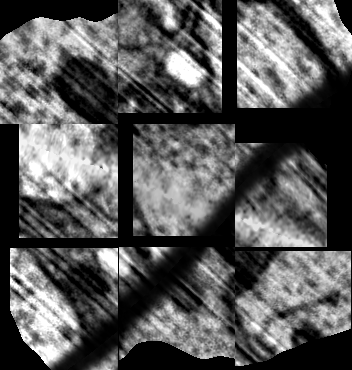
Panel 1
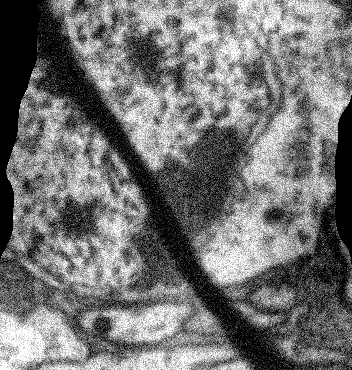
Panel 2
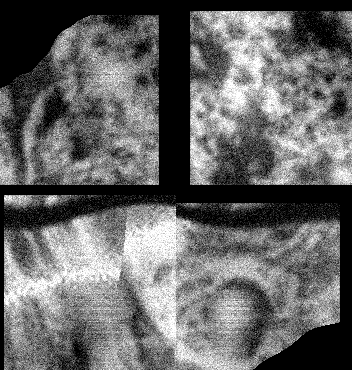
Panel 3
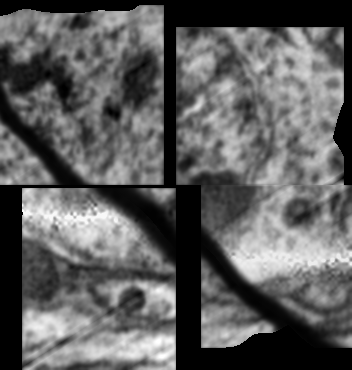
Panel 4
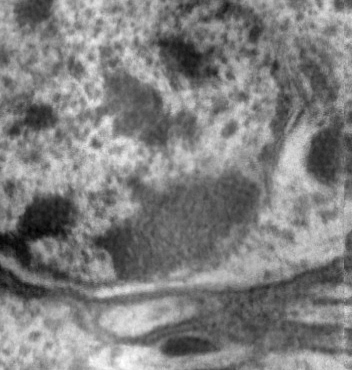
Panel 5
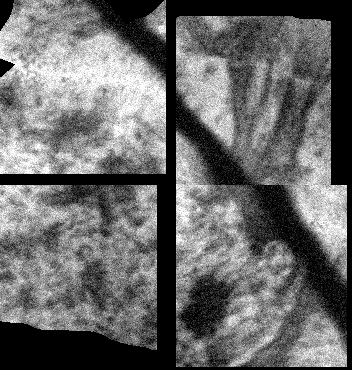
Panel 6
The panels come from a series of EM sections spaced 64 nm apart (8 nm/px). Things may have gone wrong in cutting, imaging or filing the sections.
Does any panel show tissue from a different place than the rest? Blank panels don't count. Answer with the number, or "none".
1

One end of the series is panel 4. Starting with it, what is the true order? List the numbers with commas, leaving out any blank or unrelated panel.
4, 2, 6, 5, 3

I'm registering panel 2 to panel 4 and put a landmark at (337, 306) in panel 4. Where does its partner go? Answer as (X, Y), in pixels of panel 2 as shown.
(278, 310)

